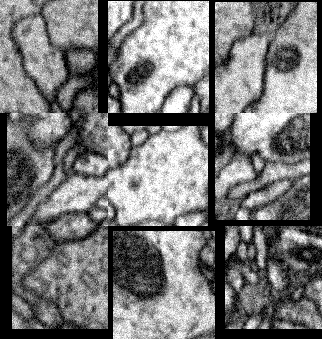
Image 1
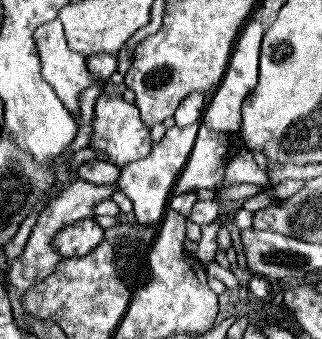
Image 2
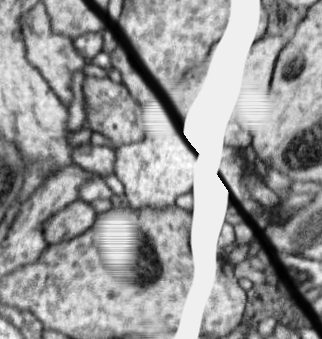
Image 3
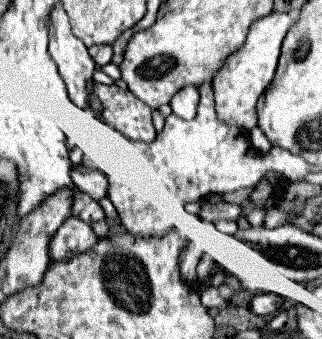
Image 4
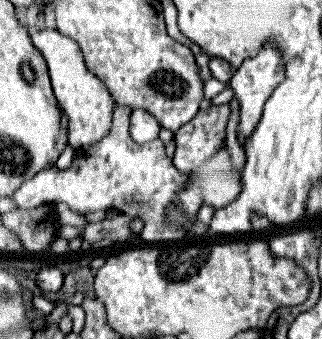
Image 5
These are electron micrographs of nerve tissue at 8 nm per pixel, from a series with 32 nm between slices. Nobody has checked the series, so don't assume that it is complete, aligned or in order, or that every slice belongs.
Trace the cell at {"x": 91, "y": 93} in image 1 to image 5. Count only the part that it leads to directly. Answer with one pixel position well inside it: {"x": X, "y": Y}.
{"x": 198, "y": 140}

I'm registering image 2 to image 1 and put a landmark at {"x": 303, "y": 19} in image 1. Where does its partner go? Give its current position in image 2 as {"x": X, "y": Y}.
{"x": 296, "y": 11}

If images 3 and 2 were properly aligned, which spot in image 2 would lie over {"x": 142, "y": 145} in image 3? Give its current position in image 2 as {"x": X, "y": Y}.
{"x": 152, "y": 164}

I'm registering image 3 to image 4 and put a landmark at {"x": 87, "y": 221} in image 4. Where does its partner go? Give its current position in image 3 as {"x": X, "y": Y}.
{"x": 93, "y": 202}

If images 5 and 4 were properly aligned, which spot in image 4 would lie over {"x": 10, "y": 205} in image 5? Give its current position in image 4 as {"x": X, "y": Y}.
{"x": 317, "y": 177}

